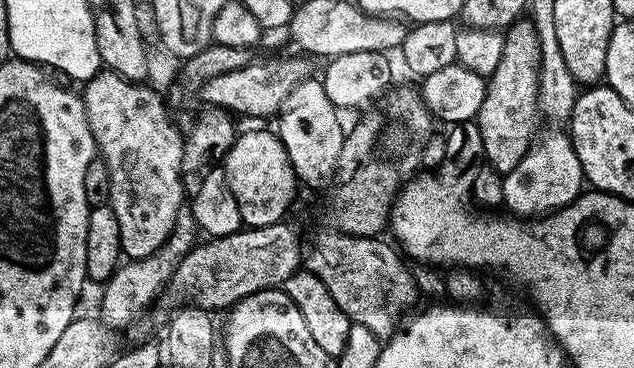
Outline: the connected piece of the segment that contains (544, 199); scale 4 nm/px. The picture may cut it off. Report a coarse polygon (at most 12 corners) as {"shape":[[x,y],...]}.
{"shape":[[568,133],[544,134],[503,177],[504,209],[536,220],[581,197]]}

